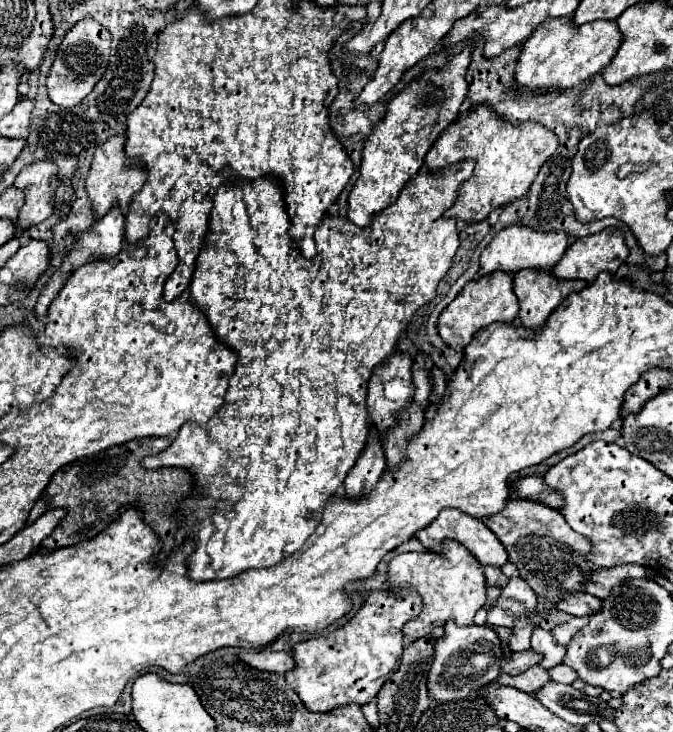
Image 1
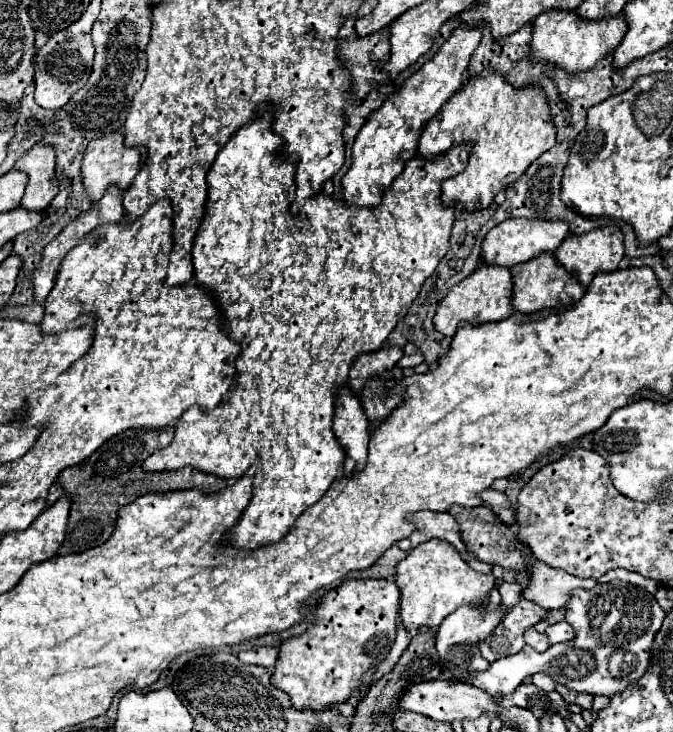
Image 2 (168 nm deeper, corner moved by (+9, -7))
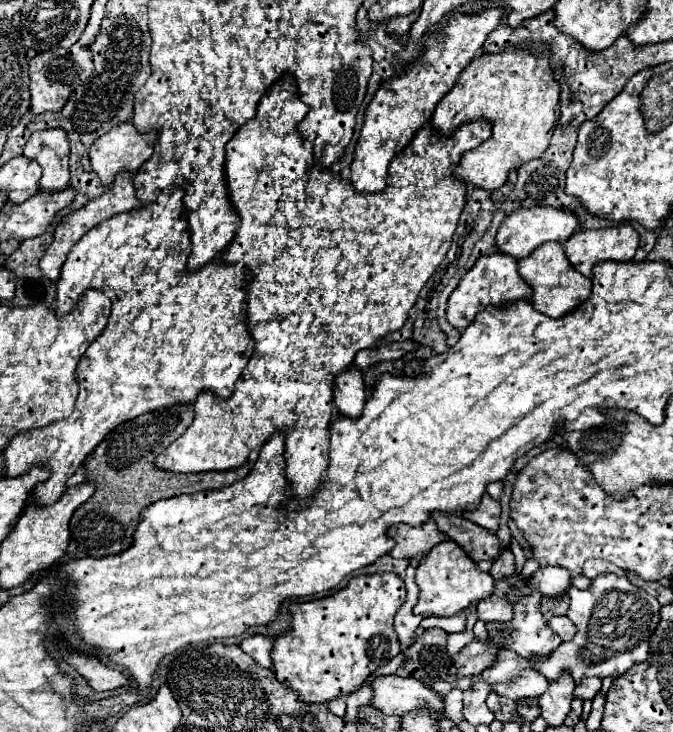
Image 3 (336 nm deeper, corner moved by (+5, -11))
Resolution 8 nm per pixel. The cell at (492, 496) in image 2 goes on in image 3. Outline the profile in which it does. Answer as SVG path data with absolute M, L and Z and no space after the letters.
M484 493L478 509L470 511L470 513L464 513L466 519L474 521L476 525L488 529L488 531L496 531L498 529L498 523L500 523L500 501L492 499L488 493Z

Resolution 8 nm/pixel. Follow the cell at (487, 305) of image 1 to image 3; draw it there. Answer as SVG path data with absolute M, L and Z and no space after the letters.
M502 253L484 255L476 261L476 265L462 277L458 287L452 291L452 295L448 299L446 319L454 329L464 331L474 321L476 313L480 313L488 305L494 305L494 307L504 305L506 307L508 303L514 303L514 301L520 301L520 299L530 299L530 295L532 295L530 287L518 275L516 259L512 259L508 255L502 255Z

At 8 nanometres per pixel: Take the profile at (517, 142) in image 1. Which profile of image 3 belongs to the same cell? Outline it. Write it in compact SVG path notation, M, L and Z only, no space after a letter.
M508 49L498 55L482 53L476 59L472 59L472 63L466 67L466 71L460 75L460 79L452 87L452 91L438 103L438 107L432 115L432 121L430 121L432 129L444 137L450 137L460 125L470 123L470 121L486 119L492 125L492 137L462 157L462 163L458 165L454 177L458 181L462 181L464 185L490 189L490 191L500 189L506 183L508 173L512 169L522 167L524 163L528 163L532 159L538 159L548 149L552 133L554 133L554 129L558 125L558 117L560 117L558 95L560 95L560 85L554 81L546 53L532 55L532 53Z

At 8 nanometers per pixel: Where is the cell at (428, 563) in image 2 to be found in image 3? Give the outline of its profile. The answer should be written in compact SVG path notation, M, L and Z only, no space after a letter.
M450 539L432 547L432 551L424 557L424 563L420 563L416 569L416 583L420 587L418 603L414 607L416 615L452 617L458 611L466 609L470 603L478 603L490 597L494 591L492 575L480 571L476 563L472 563L468 555Z

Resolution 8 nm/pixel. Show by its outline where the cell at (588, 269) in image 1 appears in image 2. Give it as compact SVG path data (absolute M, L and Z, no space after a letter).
M616 225L594 229L594 231L588 231L584 235L570 235L554 251L554 255L556 255L558 263L568 273L572 273L584 287L588 287L592 277L598 271L614 271L614 269L618 269L618 265L620 265L620 261L624 257L624 235L622 235L620 227L616 227Z

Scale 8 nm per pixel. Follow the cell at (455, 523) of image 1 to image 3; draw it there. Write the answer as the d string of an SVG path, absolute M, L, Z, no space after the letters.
M432 519L420 527L408 525L390 527L388 535L396 539L396 547L390 553L396 559L418 559L418 555L426 555L434 545L448 539L448 535L440 533Z

